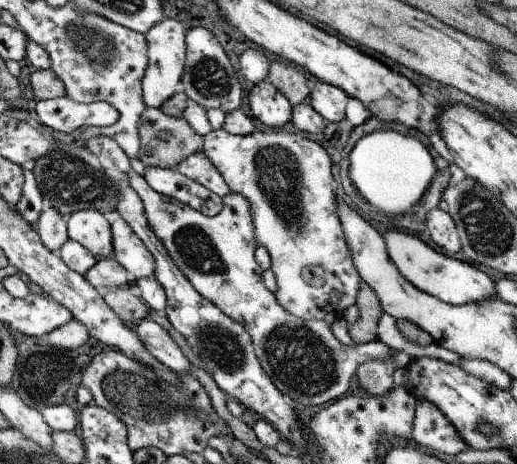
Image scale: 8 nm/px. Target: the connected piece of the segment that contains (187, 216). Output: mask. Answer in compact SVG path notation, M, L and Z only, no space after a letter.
M129 171L128 176L129 185L139 195L139 199L143 203L147 223L150 224L151 229L159 237L159 241L163 243L163 247L167 249L175 263L178 264L183 275L186 275L197 290L211 300L211 303L217 305L225 315L239 321L250 332L255 352L258 359L262 361L262 367L274 381L275 387L278 387L278 390L282 391L282 394L292 403L323 405L333 399L337 401L351 387L351 378L357 373L359 365L363 365L369 360L381 359L381 361L385 361L385 359L393 357L387 345L379 340L365 345L356 343L353 347L349 347L349 345L343 345L333 335L328 323L315 320L305 321L283 309L277 296L265 287L262 278L263 270L255 261L254 251L258 240L256 239L254 216L251 215L251 203L243 198L243 195L230 192L222 198L221 213L207 216L201 211L195 211L189 205L177 201L177 199L171 199L170 196L156 192L147 183L147 180L143 176L137 175L135 171Z

